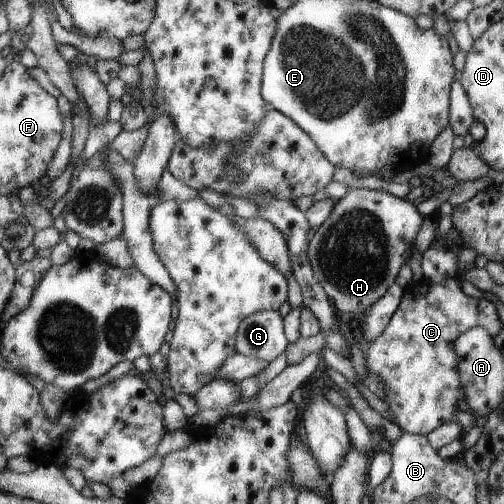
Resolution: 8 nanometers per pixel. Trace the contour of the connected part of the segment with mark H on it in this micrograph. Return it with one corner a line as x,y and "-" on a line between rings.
355,186
336,199
306,252
315,278
337,310
364,313
393,285
397,270
412,255
413,238
424,220
415,207
413,202
405,202
405,198

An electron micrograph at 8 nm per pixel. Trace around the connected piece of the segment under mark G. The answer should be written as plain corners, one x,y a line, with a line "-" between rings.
276,310
254,312
238,324
235,350
240,355
269,362
284,352
287,343
282,317

